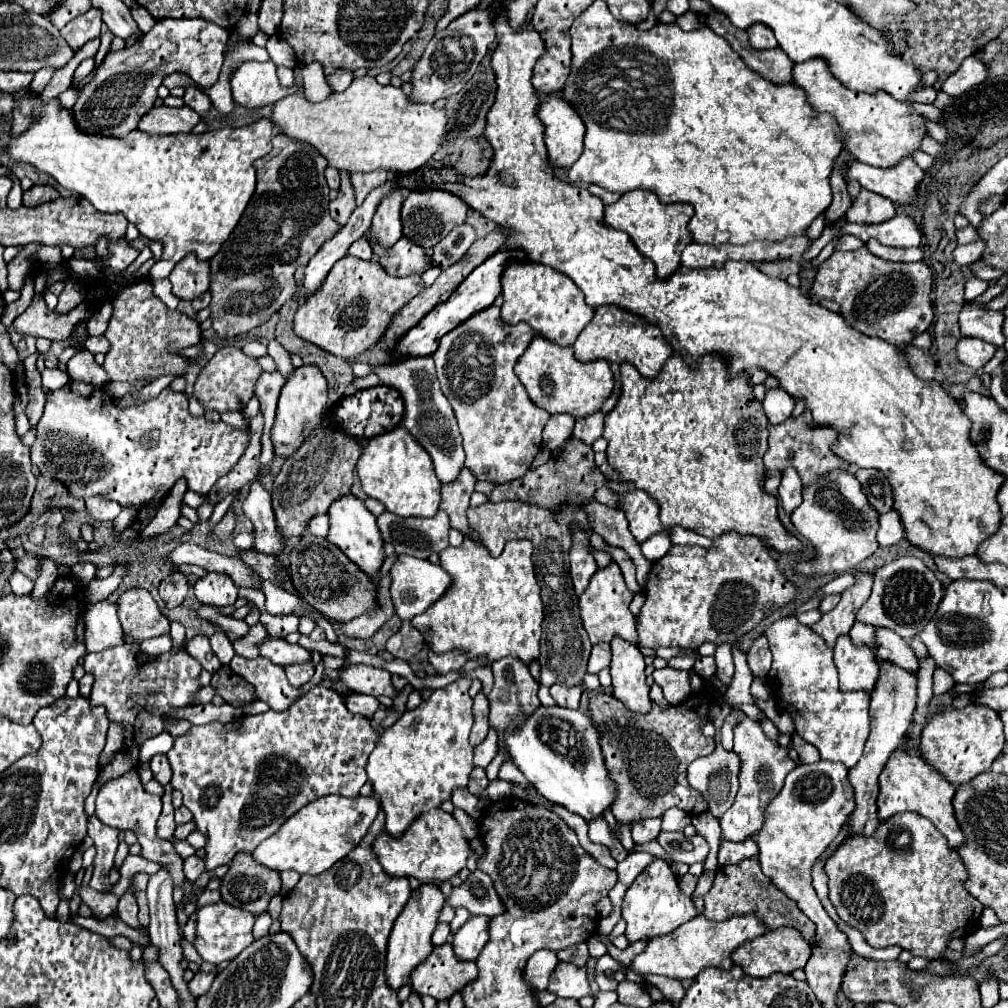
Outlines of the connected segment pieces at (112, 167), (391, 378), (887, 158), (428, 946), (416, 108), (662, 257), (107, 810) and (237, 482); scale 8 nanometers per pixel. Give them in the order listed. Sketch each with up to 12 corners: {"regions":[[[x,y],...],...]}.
{"regions":[[[57,98],[9,156],[163,258],[205,262],[255,192],[267,118],[205,134],[83,134]],[[431,356],[373,367],[401,392],[401,426],[427,450],[441,484],[463,470],[461,434]],[[821,58],[795,84],[835,116],[845,148],[891,168],[921,148],[925,116],[889,94],[845,88]],[[433,884],[413,892],[387,946],[387,986],[409,984],[433,950],[443,904]],[[373,76],[273,124],[345,172],[413,172],[447,114]],[[631,190],[605,222],[631,236],[669,278],[691,242],[691,204],[661,204]],[[137,770],[101,786],[95,816],[133,830],[145,860],[167,866],[185,894],[183,860],[161,840],[161,796],[147,794]],[[263,414],[249,422],[249,448],[211,490],[217,504],[259,474]]]}

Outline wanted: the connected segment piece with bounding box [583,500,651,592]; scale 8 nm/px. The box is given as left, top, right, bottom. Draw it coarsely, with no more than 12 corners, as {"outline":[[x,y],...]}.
{"outline":[[595,500],[585,504],[591,528],[623,548],[645,592],[651,564],[627,528],[625,514]]}

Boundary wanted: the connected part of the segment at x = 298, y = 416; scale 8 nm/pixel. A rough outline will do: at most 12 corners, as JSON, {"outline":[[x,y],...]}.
{"outline":[[315,366],[287,378],[271,430],[287,458],[319,428],[327,382]]}

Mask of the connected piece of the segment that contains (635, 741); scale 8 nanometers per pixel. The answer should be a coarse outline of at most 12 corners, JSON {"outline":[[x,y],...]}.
{"outline":[[595,694],[589,714],[619,786],[617,822],[707,810],[687,766],[715,750],[713,696],[633,714]]}

